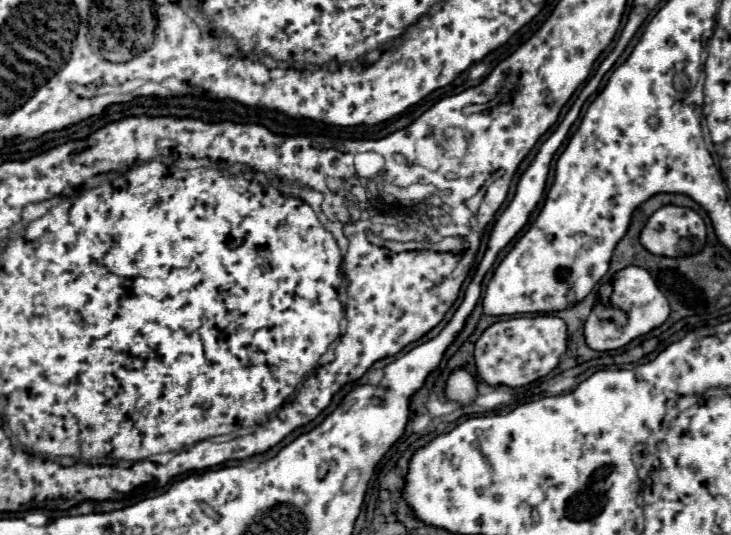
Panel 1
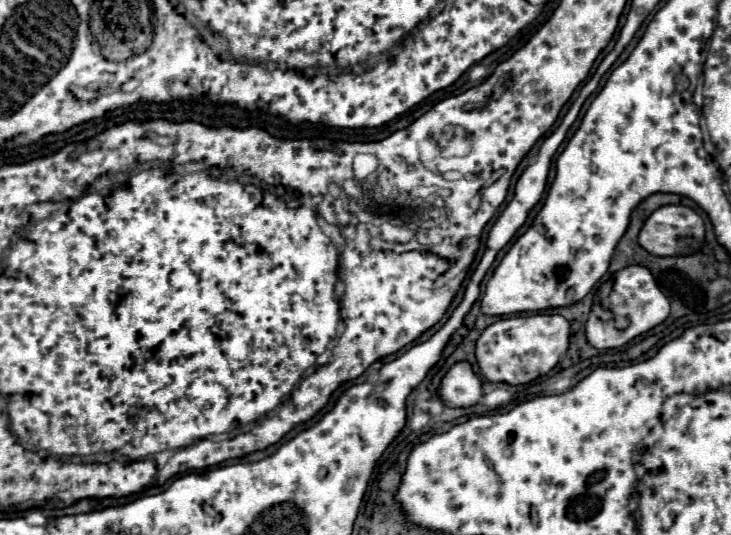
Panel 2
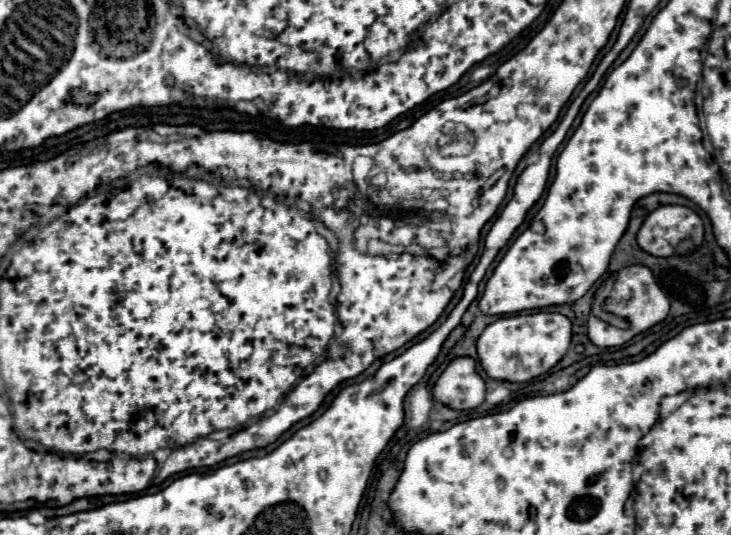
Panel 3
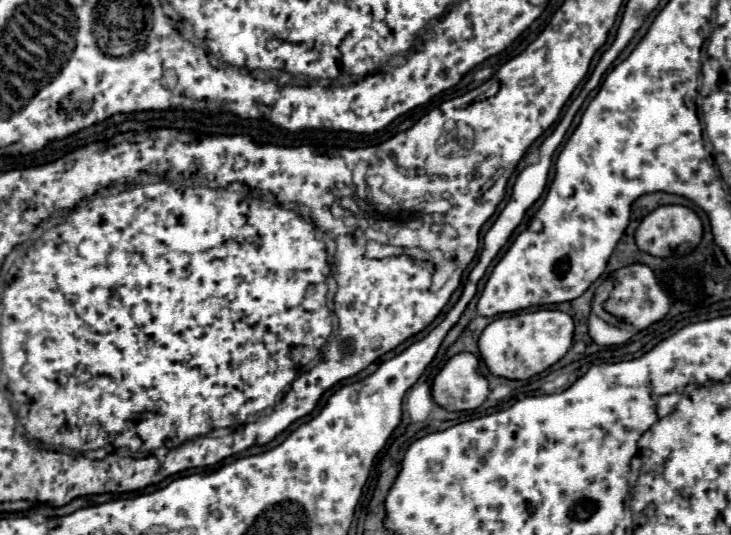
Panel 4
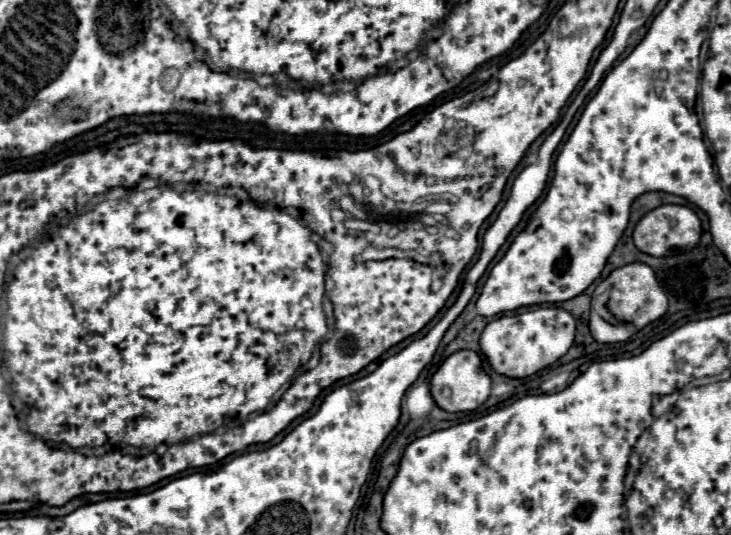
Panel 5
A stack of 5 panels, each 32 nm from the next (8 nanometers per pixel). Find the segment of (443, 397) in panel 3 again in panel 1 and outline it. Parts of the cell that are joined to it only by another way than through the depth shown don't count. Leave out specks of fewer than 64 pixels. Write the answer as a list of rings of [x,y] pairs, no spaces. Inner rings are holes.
[[[454,370],[446,384],[446,396],[458,404],[470,404],[476,400],[476,380],[466,370]]]

